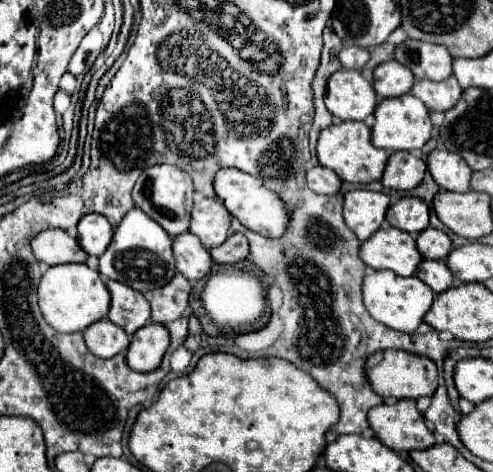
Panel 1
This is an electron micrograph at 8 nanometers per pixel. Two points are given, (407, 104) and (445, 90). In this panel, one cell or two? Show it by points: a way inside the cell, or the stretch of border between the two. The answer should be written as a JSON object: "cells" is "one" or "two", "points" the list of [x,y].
{"cells":"two","points":[[410,92],[412,95],[415,95],[418,99],[420,99],[422,103],[424,103],[424,105],[428,108],[429,112]]}

